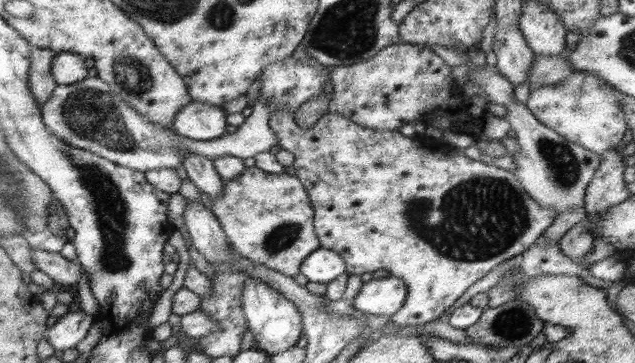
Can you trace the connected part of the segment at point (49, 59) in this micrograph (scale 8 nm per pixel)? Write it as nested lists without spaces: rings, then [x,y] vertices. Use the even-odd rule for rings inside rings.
[[[32,48],[28,70],[28,91],[34,97],[38,109],[48,101],[57,83],[51,76],[51,65],[57,53],[50,49]]]

